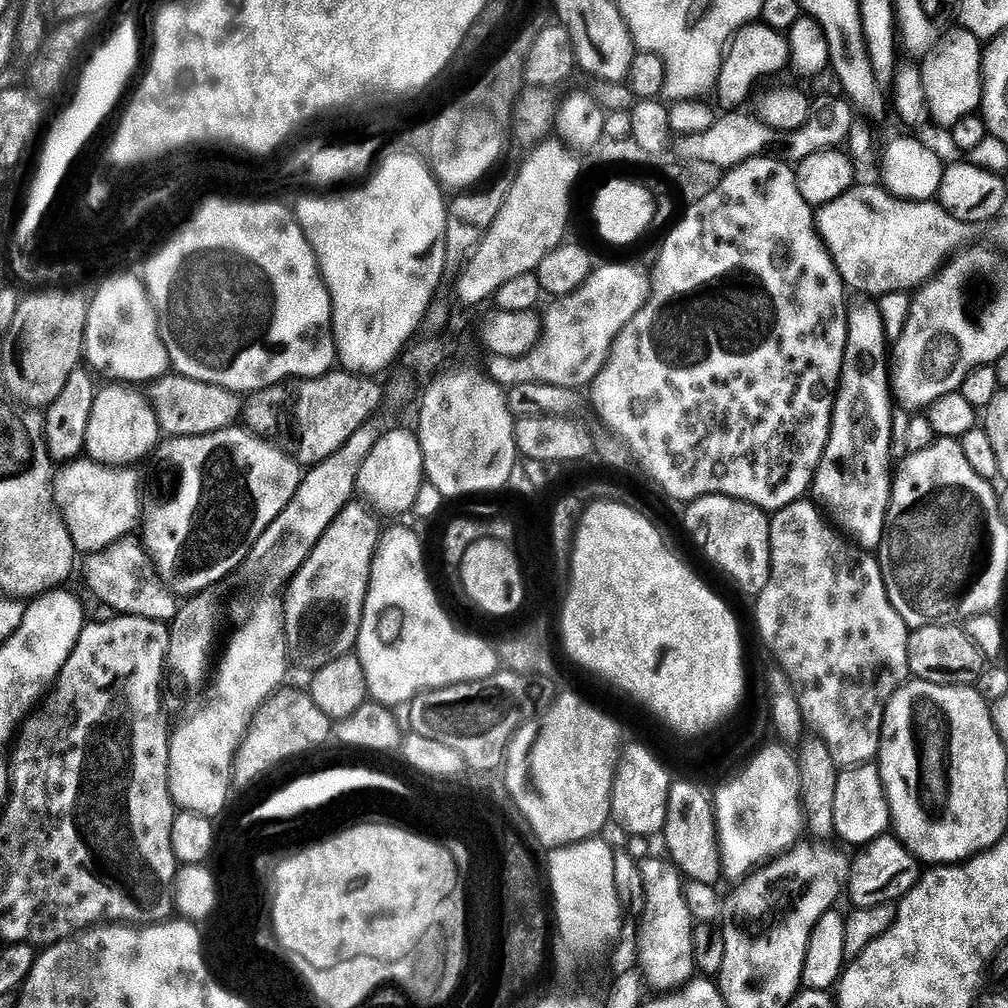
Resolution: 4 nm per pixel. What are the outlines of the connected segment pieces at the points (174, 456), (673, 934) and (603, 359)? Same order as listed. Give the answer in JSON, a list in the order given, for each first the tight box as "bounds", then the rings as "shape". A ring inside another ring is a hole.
[{"bounds":[138,426,302,598],"shape":[[[233,426],[209,436],[168,438],[151,457],[152,472],[160,481],[143,489],[138,524],[141,529],[144,527],[142,544],[159,583],[176,598],[191,598],[215,589],[215,584],[223,585],[236,569],[244,565],[244,559],[250,554],[252,547],[271,529],[268,528],[271,524],[273,526],[277,523],[299,489],[302,479],[300,464],[291,455],[283,456],[278,449],[271,448],[263,439],[258,438],[258,446],[254,446],[257,437],[249,432]],[[226,442],[230,450],[226,448],[224,464],[208,464],[210,450],[216,452],[220,448],[218,444]],[[208,468],[216,468],[216,474],[208,474]]]},{"bounds":[640,858,696,994],"shape":[[[648,858],[640,864],[644,876],[644,911],[640,920],[640,968],[643,979],[660,994],[680,990],[693,979],[696,963],[692,953],[694,921],[684,901],[684,887],[679,871],[667,859]]]},{"bounds":[490,264,650,390],"shape":[[[612,264],[609,268],[600,268],[597,267],[595,271],[588,277],[588,280],[585,281],[580,288],[574,290],[568,296],[561,296],[559,299],[555,301],[556,304],[552,309],[549,310],[548,313],[543,313],[542,316],[542,339],[539,343],[536,344],[534,350],[524,357],[521,357],[518,360],[511,360],[510,358],[506,358],[505,356],[493,355],[492,359],[492,368],[490,367],[490,375],[493,380],[496,381],[497,384],[501,386],[513,386],[515,384],[522,383],[538,383],[538,384],[549,384],[552,387],[562,387],[573,390],[581,390],[580,388],[587,389],[589,385],[591,385],[592,381],[595,380],[596,375],[600,373],[602,370],[602,366],[608,361],[608,355],[612,353],[612,347],[614,346],[614,342],[618,338],[618,334],[620,331],[626,327],[631,320],[634,318],[634,314],[632,312],[632,304],[628,306],[628,302],[626,302],[626,310],[622,310],[622,314],[620,314],[620,294],[648,294],[650,291],[650,280],[647,275],[644,276],[642,273],[638,272],[636,269],[631,268],[628,264]]]}]

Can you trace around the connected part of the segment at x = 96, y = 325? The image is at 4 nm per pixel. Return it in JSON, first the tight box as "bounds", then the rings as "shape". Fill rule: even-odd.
{"bounds":[86,282,170,386],"shape":[[[118,282],[116,284],[111,284],[105,288],[105,292],[100,294],[101,298],[96,299],[96,306],[93,307],[90,304],[88,305],[88,324],[87,324],[87,333],[86,333],[86,360],[92,363],[90,365],[91,371],[98,374],[101,372],[104,376],[109,376],[109,381],[112,382],[123,382],[128,386],[140,386],[136,384],[147,385],[149,382],[155,382],[160,379],[162,376],[169,375],[170,372],[170,348],[166,344],[161,346],[160,340],[156,337],[156,328],[153,323],[152,309],[148,308],[147,300],[144,300],[143,292],[139,290],[139,287],[131,282]]]}

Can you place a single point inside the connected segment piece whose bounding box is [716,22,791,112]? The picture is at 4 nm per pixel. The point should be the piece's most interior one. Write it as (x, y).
(756, 50)

